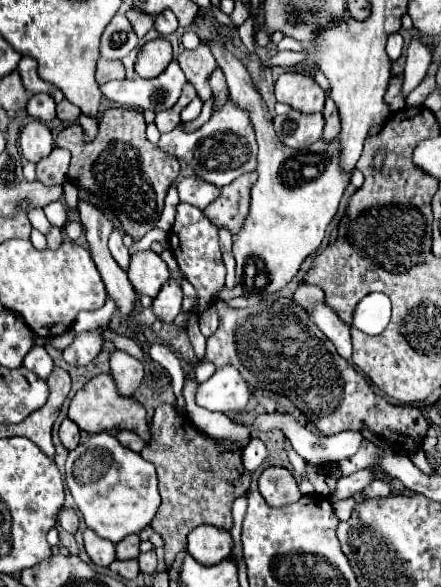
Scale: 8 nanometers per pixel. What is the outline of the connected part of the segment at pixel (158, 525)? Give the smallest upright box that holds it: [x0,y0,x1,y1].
[141,404,251,565]

